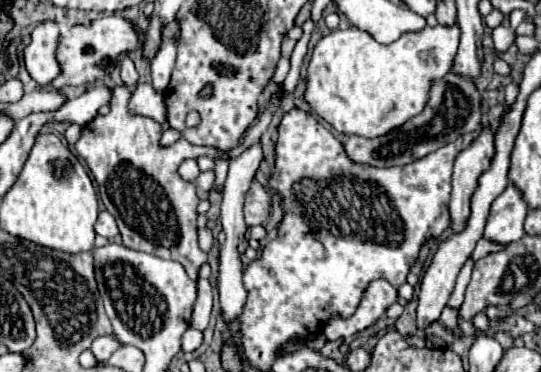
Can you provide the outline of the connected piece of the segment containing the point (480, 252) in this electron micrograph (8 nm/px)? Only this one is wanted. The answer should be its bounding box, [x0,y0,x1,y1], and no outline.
[473,239,501,261]

